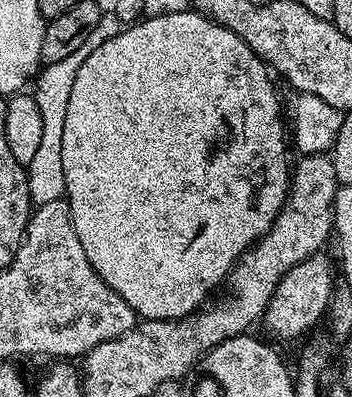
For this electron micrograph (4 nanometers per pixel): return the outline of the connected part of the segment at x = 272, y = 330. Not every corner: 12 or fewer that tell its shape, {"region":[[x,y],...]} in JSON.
{"region":[[324,252],[280,277],[262,319],[269,339],[300,338],[327,315]]}

